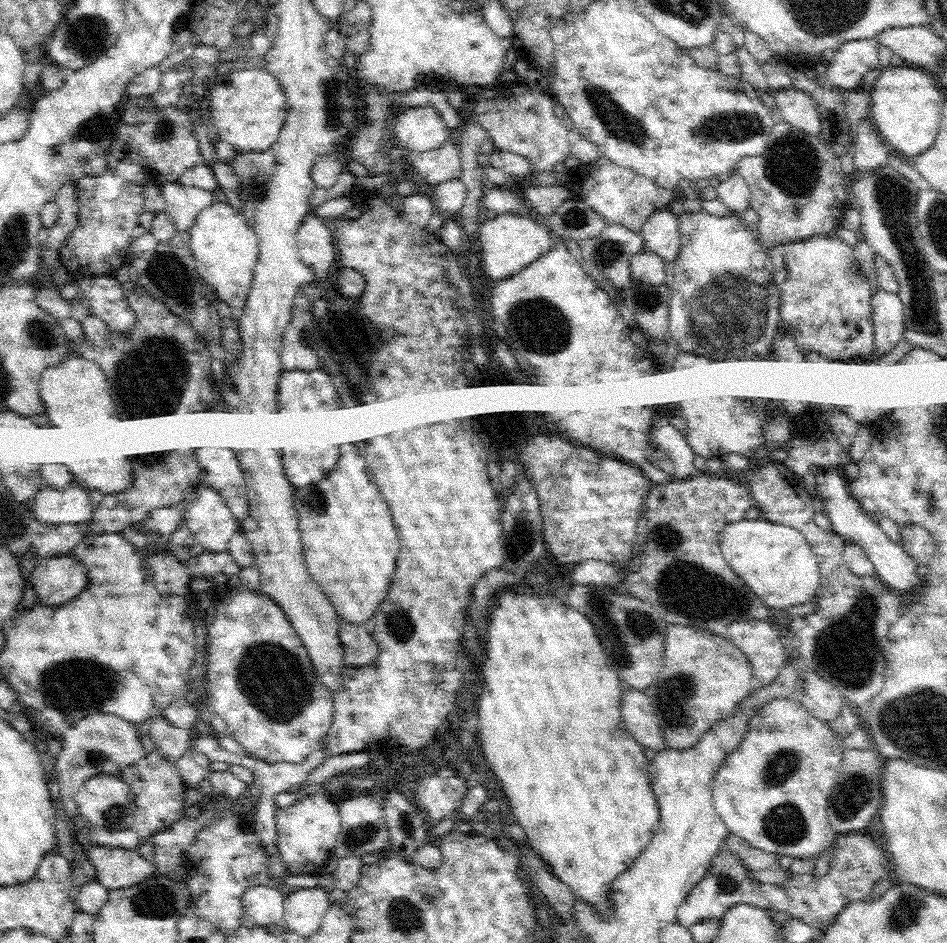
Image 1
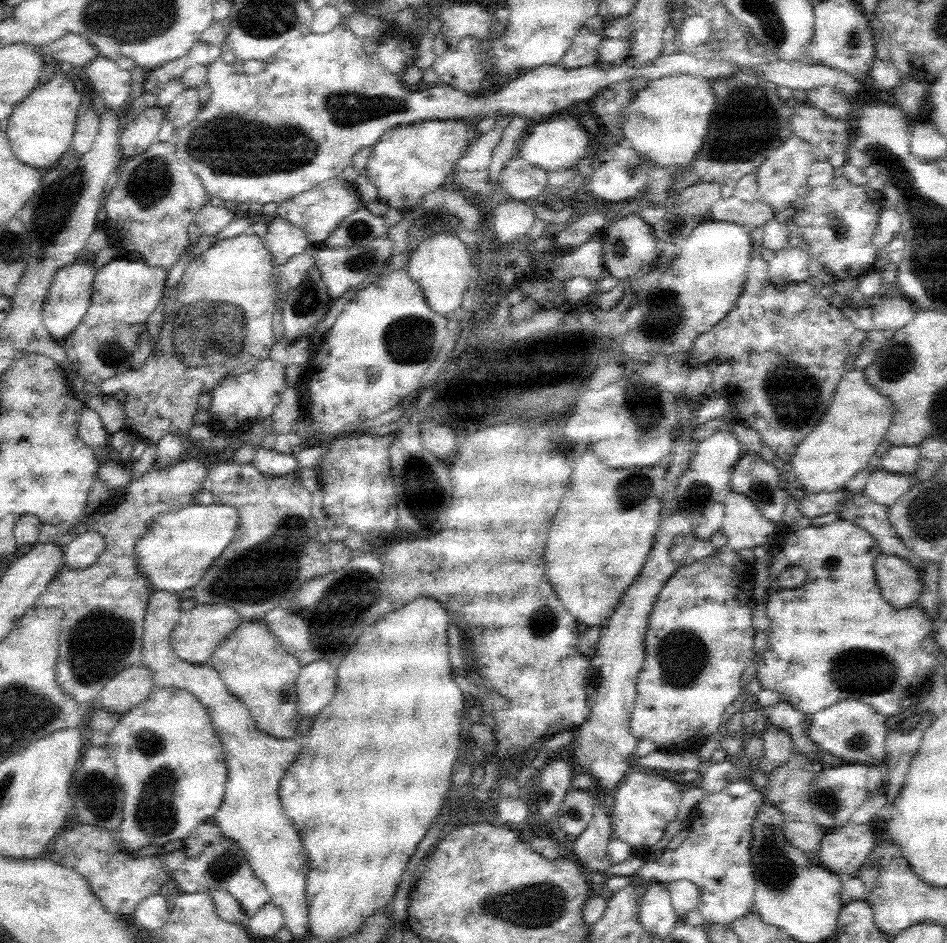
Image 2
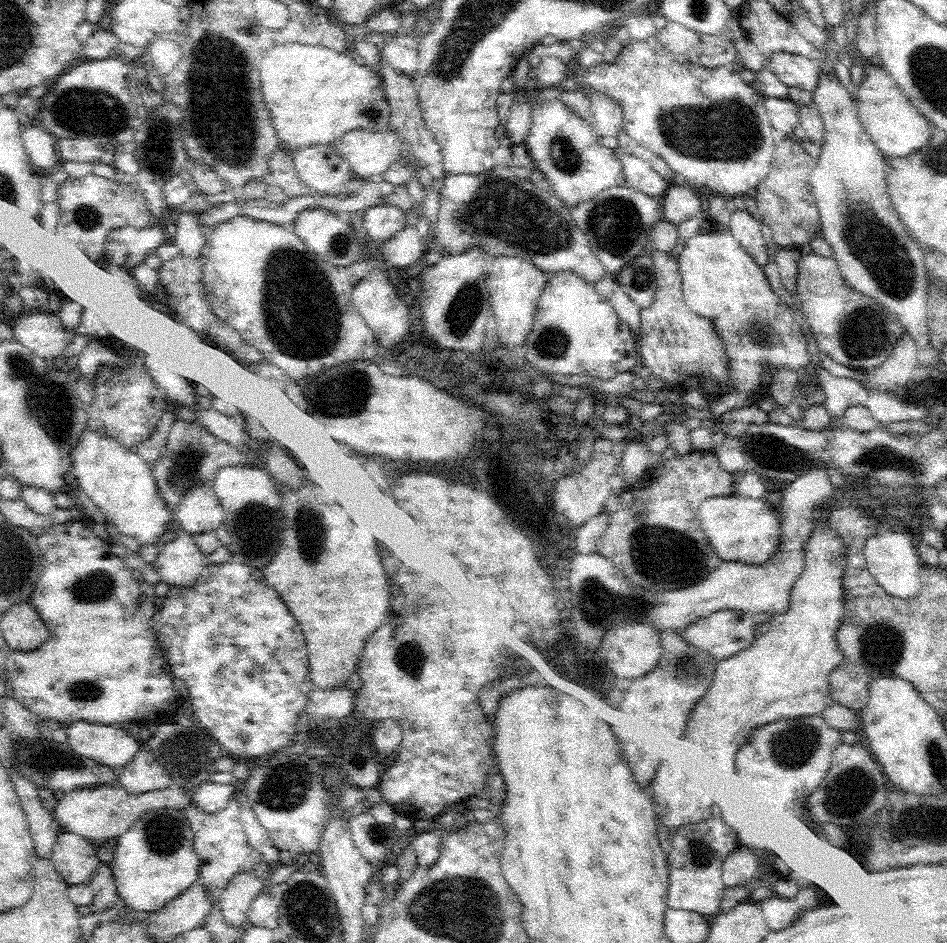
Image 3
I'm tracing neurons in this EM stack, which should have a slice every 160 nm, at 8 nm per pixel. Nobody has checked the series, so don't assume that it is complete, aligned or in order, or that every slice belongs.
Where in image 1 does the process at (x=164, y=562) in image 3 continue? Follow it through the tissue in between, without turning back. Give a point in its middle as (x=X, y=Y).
(x=205, y=512)

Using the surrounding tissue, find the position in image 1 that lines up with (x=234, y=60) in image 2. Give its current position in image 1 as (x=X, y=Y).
(x=711, y=42)

